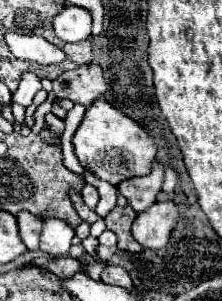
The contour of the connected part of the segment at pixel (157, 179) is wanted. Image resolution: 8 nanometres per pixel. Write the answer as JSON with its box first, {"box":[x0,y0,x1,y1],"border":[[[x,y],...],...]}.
{"box":[118,162,164,214],"border":[[[154,162],[152,172],[142,178],[130,178],[118,184],[118,192],[128,200],[128,204],[140,214],[156,202],[156,196],[162,188],[164,180],[164,166]]]}

